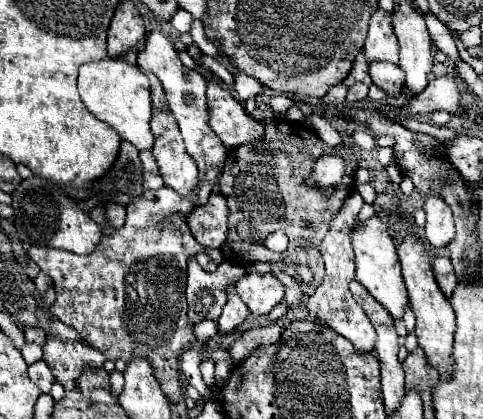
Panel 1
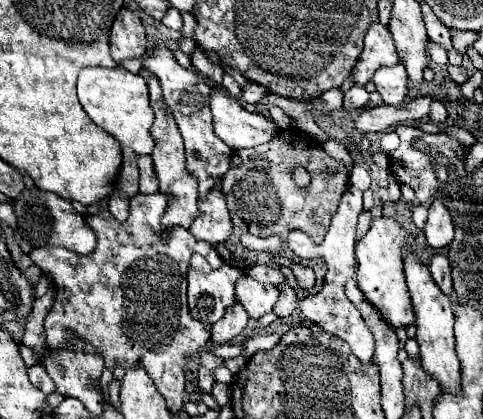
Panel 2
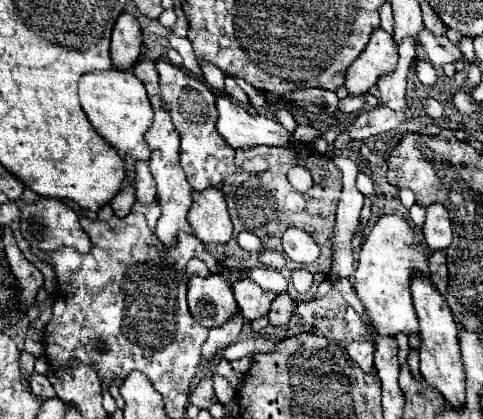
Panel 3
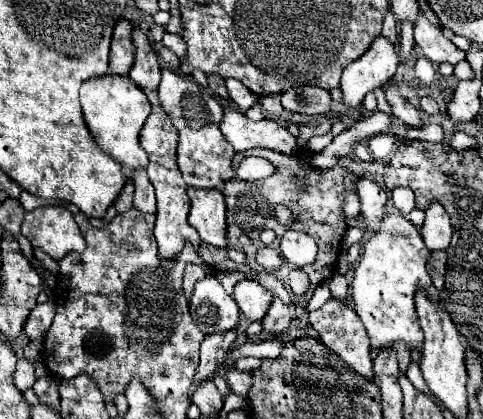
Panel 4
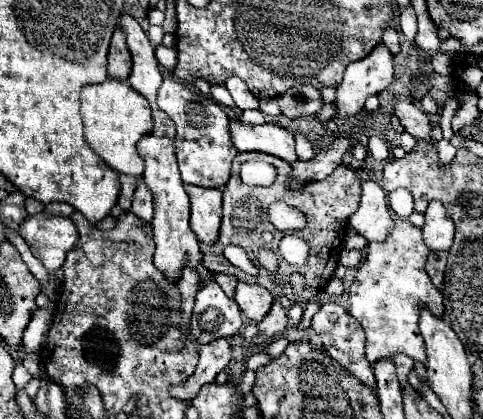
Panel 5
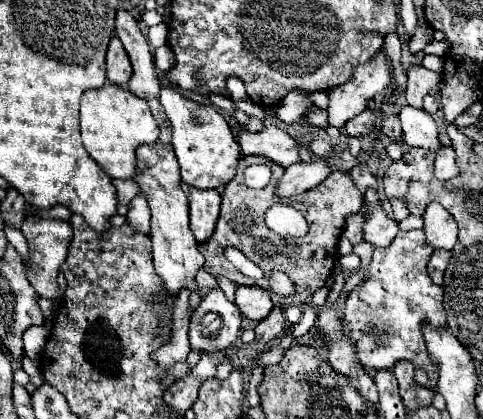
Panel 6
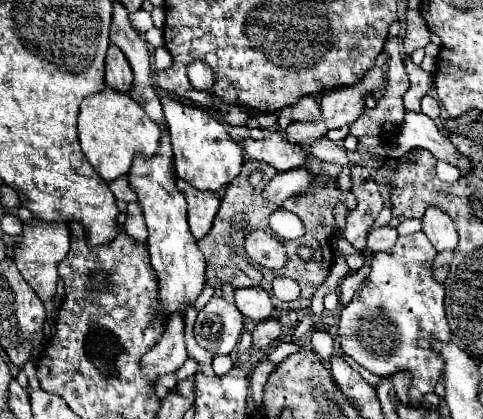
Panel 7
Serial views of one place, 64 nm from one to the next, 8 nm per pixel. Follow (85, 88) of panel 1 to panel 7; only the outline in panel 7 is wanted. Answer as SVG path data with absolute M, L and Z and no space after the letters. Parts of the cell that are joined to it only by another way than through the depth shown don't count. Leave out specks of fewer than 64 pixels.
M104 88L102 92L96 92L82 100L78 116L78 138L88 162L106 182L112 182L130 172L136 152L142 152L146 156L156 154L160 128L148 118L144 108L140 108L140 102L132 100L126 92Z

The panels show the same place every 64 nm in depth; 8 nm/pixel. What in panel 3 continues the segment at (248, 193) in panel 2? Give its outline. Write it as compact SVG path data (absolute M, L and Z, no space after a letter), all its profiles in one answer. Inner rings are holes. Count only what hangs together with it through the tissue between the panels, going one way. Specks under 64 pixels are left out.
M290 144L288 148L256 146L256 148L248 148L248 150L236 150L236 172L232 176L228 176L228 180L224 180L222 192L226 196L228 212L230 212L230 218L232 218L232 224L234 224L234 238L228 244L222 244L222 246L208 246L208 250L214 254L214 258L228 270L256 268L260 264L258 254L242 252L242 248L236 244L236 236L242 230L248 230L248 232L256 234L268 246L274 246L274 244L280 242L280 236L290 226L302 228L314 238L314 242L318 242L318 246L322 250L322 258L318 258L318 262L314 262L314 264L308 264L308 270L312 270L312 274L316 276L316 282L314 282L312 290L304 296L312 298L316 294L318 284L324 282L328 278L328 272L330 272L328 240L330 240L332 228L334 228L336 204L338 204L340 192L342 192L342 176L340 176L340 170L336 168L336 164L332 160L328 160L324 154L318 154L314 148L310 148L310 154L302 154L302 148L298 144ZM252 156L264 158L268 162L268 170L258 172L258 174L246 172L242 168L242 164L244 164L246 158L252 158ZM296 164L306 166L312 172L312 178L314 178L312 190L298 192L288 182L286 174ZM242 254L244 254L244 262L242 262Z

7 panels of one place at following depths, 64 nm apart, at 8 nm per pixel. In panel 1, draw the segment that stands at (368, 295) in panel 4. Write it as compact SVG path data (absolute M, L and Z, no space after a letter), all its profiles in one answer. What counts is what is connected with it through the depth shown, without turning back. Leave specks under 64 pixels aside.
M378 216L368 218L366 222L358 222L350 230L350 240L356 254L356 280L392 314L392 318L402 318L402 312L408 304L406 286L400 272L400 262L396 254L396 242L394 242L394 230Z

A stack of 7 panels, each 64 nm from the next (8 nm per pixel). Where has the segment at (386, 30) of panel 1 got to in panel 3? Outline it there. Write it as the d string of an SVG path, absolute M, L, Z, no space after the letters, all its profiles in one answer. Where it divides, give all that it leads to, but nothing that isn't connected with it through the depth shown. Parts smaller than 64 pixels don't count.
M376 28L358 60L348 68L344 86L350 94L364 94L376 84L378 76L388 74L396 68L398 46L392 36L382 28Z

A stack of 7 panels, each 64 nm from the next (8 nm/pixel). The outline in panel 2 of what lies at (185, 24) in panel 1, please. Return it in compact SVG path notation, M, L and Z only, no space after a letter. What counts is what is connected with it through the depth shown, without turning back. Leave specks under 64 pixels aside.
M170 8L168 12L166 12L166 16L162 18L162 24L164 26L168 26L168 28L172 28L172 30L182 30L182 14L180 14L180 10L176 10L176 8Z

